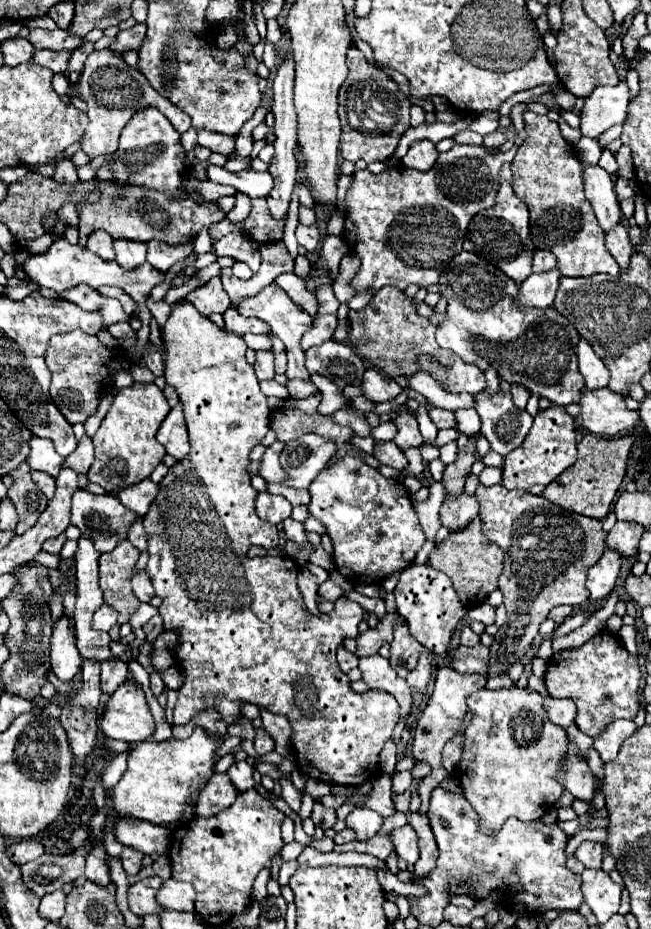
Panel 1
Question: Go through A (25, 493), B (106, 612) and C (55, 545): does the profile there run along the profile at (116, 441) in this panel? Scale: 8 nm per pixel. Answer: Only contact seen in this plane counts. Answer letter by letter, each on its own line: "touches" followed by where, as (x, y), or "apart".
A: apart
B: apart
C: apart

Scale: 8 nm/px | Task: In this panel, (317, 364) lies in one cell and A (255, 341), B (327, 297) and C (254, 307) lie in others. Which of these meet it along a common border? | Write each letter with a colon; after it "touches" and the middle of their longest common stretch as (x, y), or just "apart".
A: apart
B: touches (319, 344)
C: touches (305, 363)

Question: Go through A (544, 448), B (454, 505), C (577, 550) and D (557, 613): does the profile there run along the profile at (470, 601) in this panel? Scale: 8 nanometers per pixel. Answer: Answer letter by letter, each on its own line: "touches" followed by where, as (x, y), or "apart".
A: apart
B: touches (466, 526)
C: touches (496, 545)
D: apart

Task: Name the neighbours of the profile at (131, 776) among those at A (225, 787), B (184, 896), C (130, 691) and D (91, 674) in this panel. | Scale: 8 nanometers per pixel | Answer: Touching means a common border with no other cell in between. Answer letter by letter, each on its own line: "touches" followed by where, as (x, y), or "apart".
A: touches (203, 788)
B: apart
C: touches (140, 741)
D: apart

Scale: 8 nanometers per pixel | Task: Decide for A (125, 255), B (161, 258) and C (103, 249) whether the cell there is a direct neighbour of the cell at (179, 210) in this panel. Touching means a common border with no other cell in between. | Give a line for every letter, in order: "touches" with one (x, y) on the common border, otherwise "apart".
A: touches (131, 240)
B: touches (167, 243)
C: touches (103, 230)

